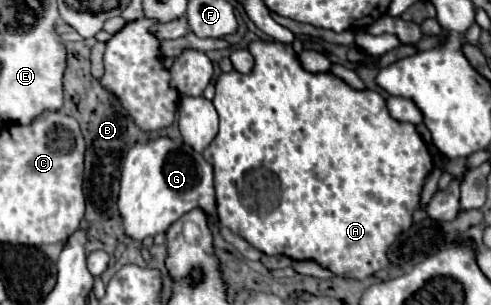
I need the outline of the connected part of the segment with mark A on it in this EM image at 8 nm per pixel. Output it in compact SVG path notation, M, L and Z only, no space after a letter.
M252 41L248 51L254 55L254 69L250 75L246 73L222 73L216 79L216 95L214 107L220 115L220 131L208 149L202 153L204 159L214 169L214 190L216 198L216 213L222 227L228 227L234 235L248 241L254 249L264 255L286 255L294 261L316 261L320 267L330 269L336 277L352 277L352 279L366 279L372 273L384 269L388 265L386 251L394 243L394 239L412 225L412 213L420 205L422 185L428 173L434 167L434 157L428 151L424 139L416 131L412 123L402 123L390 117L386 109L386 101L380 93L372 89L354 89L344 79L336 77L330 71L324 73L310 73L306 71L292 45L278 43L278 41Z

